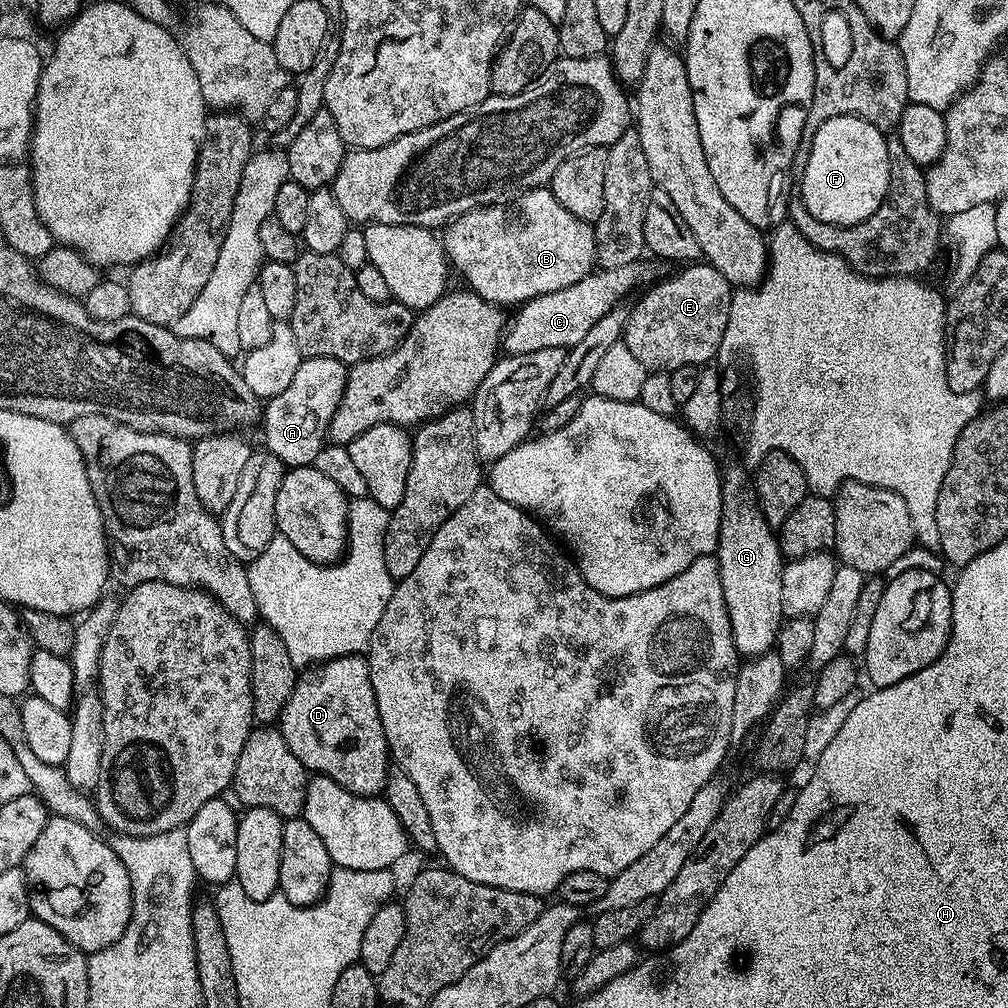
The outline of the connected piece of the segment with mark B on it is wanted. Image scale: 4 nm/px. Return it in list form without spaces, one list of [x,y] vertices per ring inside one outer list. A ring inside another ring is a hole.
[[[528,186],[521,192],[524,193],[509,204],[493,202],[457,216],[442,232],[444,252],[451,267],[464,275],[468,283],[465,285],[471,291],[497,306],[519,306],[536,296],[574,286],[574,282],[586,278],[597,267],[596,229],[589,221],[574,218],[574,214],[554,198],[551,187]]]

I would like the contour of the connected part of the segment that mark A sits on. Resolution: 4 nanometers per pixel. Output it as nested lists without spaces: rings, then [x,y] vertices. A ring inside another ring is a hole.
[[[304,358],[295,371],[290,386],[263,405],[263,447],[273,452],[288,468],[315,465],[318,454],[328,440],[328,427],[338,410],[338,402],[342,402],[348,370],[349,365],[338,362],[338,358]]]

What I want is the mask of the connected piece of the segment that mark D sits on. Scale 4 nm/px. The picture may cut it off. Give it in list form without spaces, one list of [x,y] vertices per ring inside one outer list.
[[[363,655],[339,656],[301,671],[278,727],[294,758],[309,773],[329,776],[361,798],[383,793],[384,779],[390,775],[390,753],[370,682],[370,666]]]

